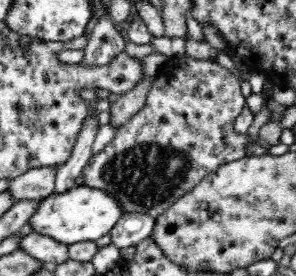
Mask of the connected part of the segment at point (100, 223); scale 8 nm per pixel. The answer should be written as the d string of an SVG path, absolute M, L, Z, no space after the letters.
M85 185L75 186L66 193L53 193L41 199L42 203L29 217L33 232L47 235L59 243L73 245L82 241L96 241L103 235L110 233L115 223L124 214L123 207L105 191Z

